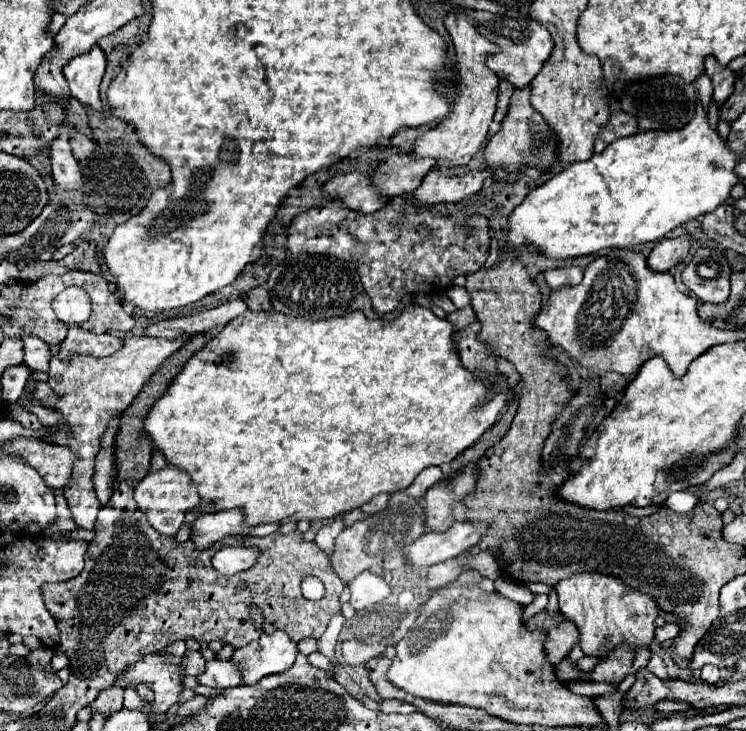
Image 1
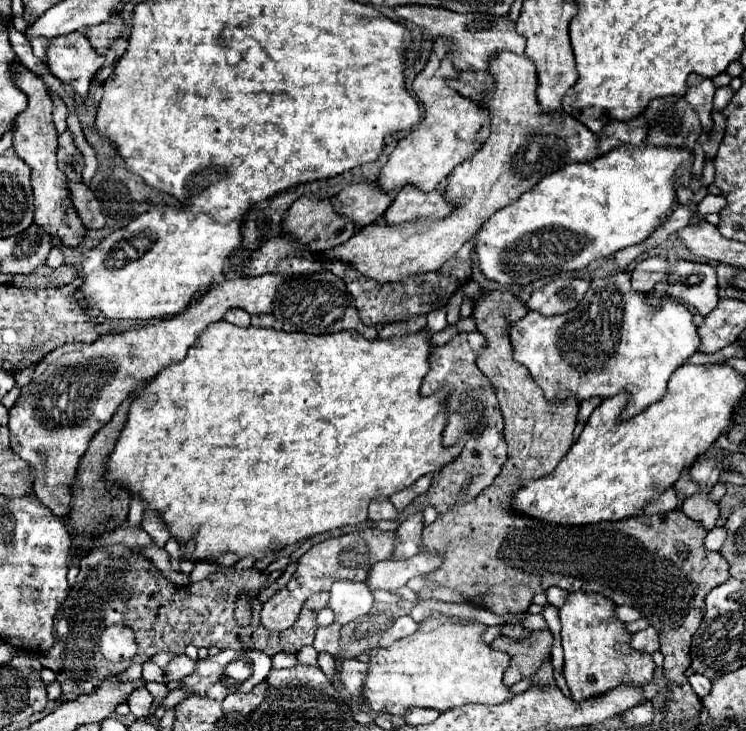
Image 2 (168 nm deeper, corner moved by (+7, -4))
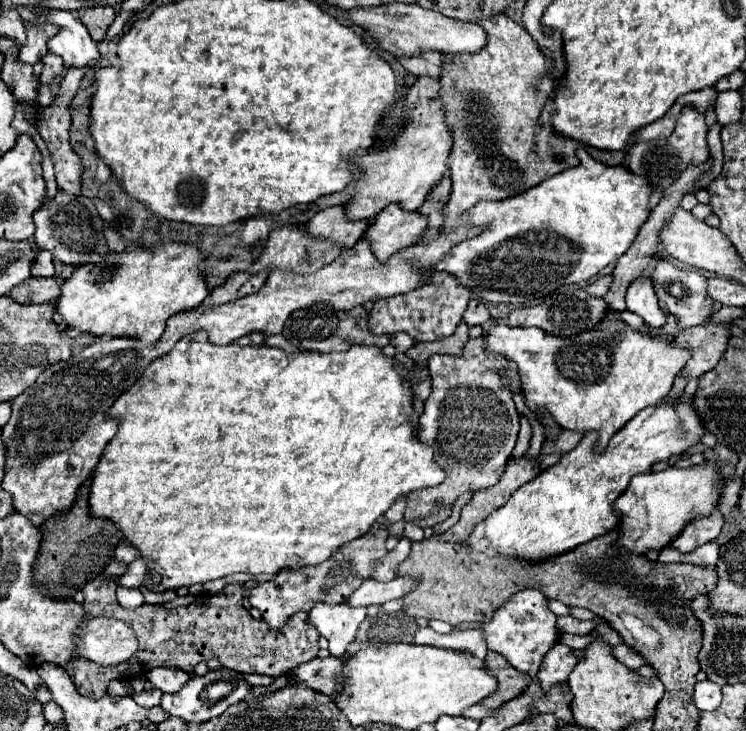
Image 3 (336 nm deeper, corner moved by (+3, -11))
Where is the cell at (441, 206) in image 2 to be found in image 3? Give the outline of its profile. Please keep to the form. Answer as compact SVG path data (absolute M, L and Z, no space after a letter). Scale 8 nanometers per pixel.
M391 204L375 216L363 238L371 244L375 258L385 262L391 254L417 242L425 226L427 218L419 216L417 212L405 212L397 208L397 204Z

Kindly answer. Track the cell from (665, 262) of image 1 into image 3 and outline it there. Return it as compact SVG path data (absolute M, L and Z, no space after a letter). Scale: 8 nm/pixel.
M641 276L629 284L625 302L627 302L629 312L641 316L653 328L661 328L667 322L665 314L659 308L653 284L645 276Z

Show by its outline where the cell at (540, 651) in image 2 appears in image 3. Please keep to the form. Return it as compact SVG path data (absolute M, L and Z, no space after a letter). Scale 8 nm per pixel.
M487 652L485 666L497 678L497 692L493 692L493 696L487 696L481 702L481 706L485 706L485 708L493 708L493 710L499 708L501 704L505 704L507 700L511 700L513 696L519 696L527 688L527 684L531 682L529 676L525 676L519 670L515 670L497 652Z

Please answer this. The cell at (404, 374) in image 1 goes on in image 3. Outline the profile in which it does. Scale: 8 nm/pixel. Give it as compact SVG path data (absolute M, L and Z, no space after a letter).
M193 332L181 338L161 360L149 366L141 380L113 408L109 416L117 416L117 434L105 446L99 464L93 470L89 486L89 514L93 518L109 518L121 530L123 540L139 550L139 558L147 560L149 570L161 574L161 584L155 592L179 590L181 586L203 584L235 572L247 574L277 574L283 568L297 570L303 566L321 564L343 544L361 538L369 532L371 524L385 514L385 510L401 496L437 486L445 480L445 472L433 462L433 450L417 438L417 414L411 406L411 386L407 382L409 370L401 368L395 358L387 358L381 348L375 346L353 346L347 352L319 354L303 352L289 354L279 348L251 348L239 344L215 346L209 344L205 332Z

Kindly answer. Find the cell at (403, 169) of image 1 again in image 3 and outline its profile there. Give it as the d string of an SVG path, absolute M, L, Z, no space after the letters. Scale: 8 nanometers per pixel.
M333 206L317 212L313 220L307 222L305 232L315 238L325 238L341 248L353 248L363 232L367 230L369 222L367 220L345 220L345 208L343 206Z

